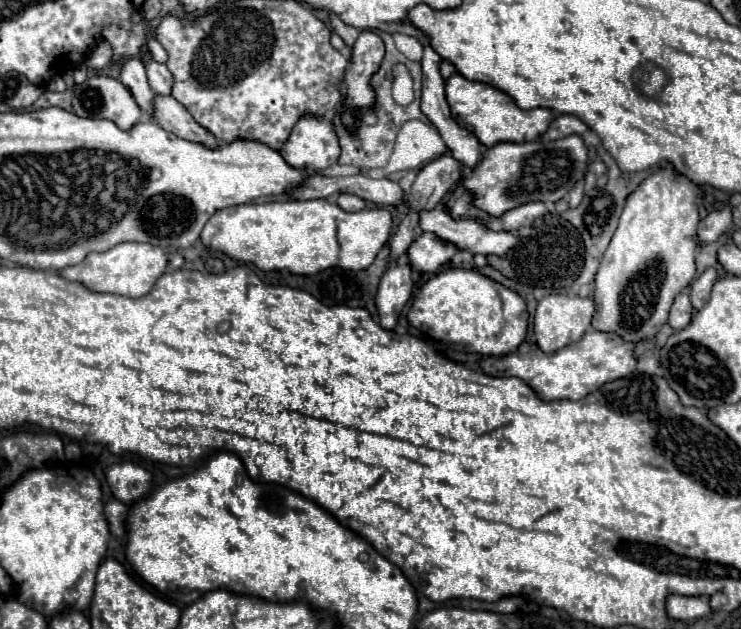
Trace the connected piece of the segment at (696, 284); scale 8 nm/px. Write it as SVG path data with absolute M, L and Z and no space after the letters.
M706 268L706 270L692 282L692 286L690 286L690 302L692 302L692 306L694 306L696 310L700 310L700 308L708 302L710 290L712 290L716 278L718 278L716 270L714 270L714 268Z

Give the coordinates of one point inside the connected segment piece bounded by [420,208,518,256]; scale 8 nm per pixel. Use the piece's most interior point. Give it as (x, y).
(469, 235)

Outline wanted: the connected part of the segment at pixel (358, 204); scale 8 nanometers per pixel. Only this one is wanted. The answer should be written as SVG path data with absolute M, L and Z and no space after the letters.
M340 194L338 196L338 202L336 202L342 210L346 212L358 212L358 210L364 210L364 200L354 196L354 194Z

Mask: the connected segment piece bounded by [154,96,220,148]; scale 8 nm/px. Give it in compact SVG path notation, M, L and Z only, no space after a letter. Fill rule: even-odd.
M156 96L156 112L154 120L168 132L174 132L178 138L204 144L206 148L218 148L220 142L214 134L210 134L206 128L202 128L188 110L176 102L172 96Z

